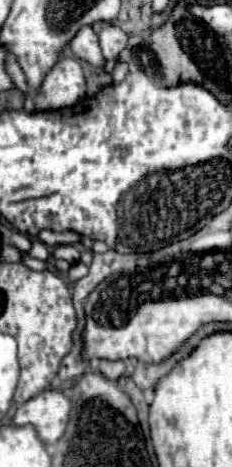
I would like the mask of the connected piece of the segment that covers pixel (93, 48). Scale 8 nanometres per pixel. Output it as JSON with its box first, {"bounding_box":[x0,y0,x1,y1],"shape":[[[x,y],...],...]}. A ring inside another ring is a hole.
{"bounding_box":[69,26,105,66],"shape":[[[83,26],[69,42],[73,54],[81,60],[87,60],[89,64],[93,66],[103,66],[105,58],[101,54],[101,48],[99,48],[99,40],[97,40],[97,34],[91,26]]]}

